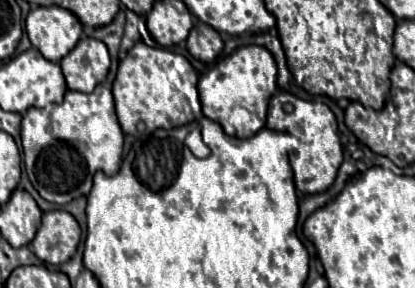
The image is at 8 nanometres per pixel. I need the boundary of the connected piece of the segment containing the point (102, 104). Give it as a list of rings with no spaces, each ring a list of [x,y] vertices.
[[[99,84],[93,93],[67,91],[63,103],[53,103],[53,105],[47,105],[43,109],[31,107],[22,117],[21,145],[27,177],[45,201],[65,205],[73,199],[85,197],[91,191],[91,181],[93,181],[93,175],[97,171],[103,171],[105,175],[115,175],[119,171],[119,165],[121,165],[123,131],[117,123],[111,89],[104,84]]]

